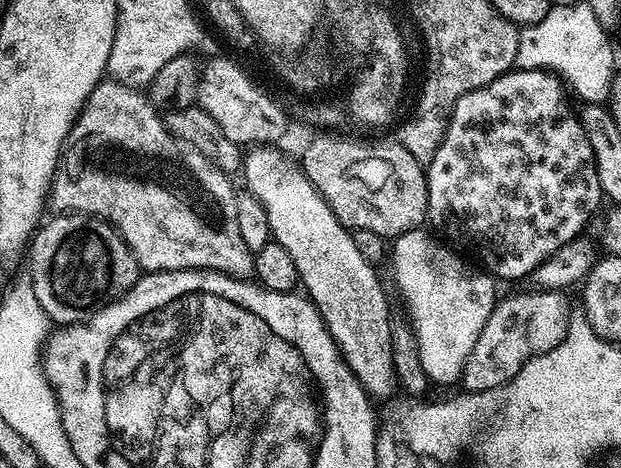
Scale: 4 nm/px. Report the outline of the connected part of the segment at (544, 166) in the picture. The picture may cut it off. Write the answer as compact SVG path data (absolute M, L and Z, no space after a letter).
M513 69L507 75L499 75L493 83L487 83L484 87L477 87L475 91L467 91L452 111L452 117L448 121L448 128L444 131L444 137L440 140L438 149L429 158L426 164L428 176L428 217L427 222L433 223L439 234L449 244L461 243L472 255L481 259L483 266L497 280L524 279L531 276L532 271L544 263L545 259L554 255L562 245L573 242L584 231L584 226L592 219L592 214L600 207L602 192L600 189L600 178L596 168L594 149L588 140L588 134L579 121L577 112L568 108L564 100L566 87L557 76L546 71L521 71Z

